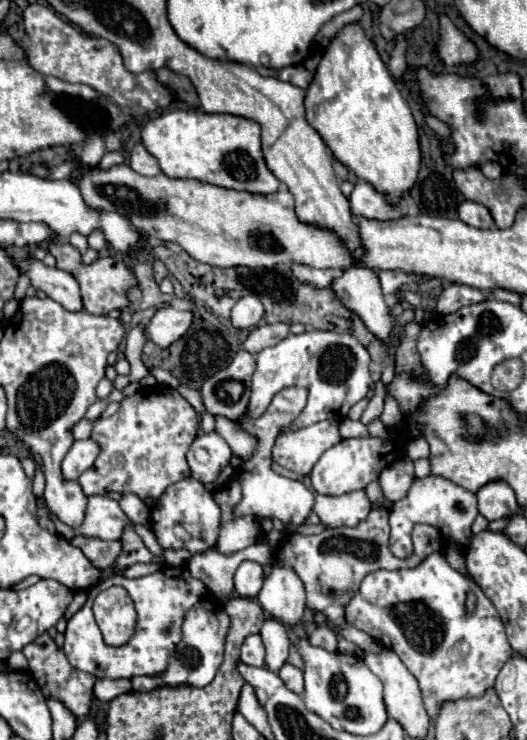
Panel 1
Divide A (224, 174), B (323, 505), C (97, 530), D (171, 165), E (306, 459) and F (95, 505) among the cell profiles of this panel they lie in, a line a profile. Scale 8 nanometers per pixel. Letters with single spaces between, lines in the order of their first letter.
A D
B
C F
E

